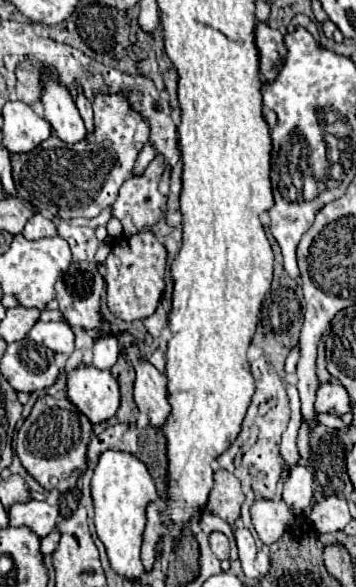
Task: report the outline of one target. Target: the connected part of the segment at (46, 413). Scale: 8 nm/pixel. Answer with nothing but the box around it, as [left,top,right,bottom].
[16,396,92,492]

